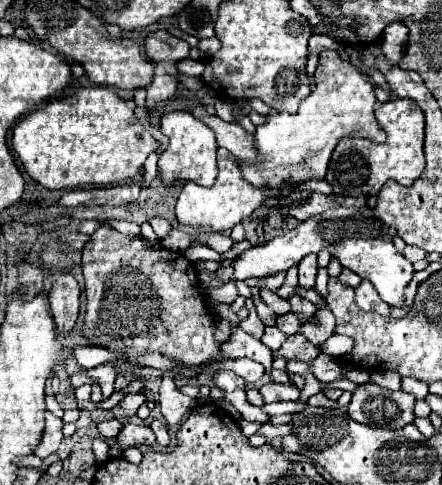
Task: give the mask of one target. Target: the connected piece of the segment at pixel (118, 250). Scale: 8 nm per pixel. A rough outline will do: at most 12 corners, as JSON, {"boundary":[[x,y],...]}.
{"boundary":[[99,226],[83,248],[85,338],[219,356],[195,266]]}

